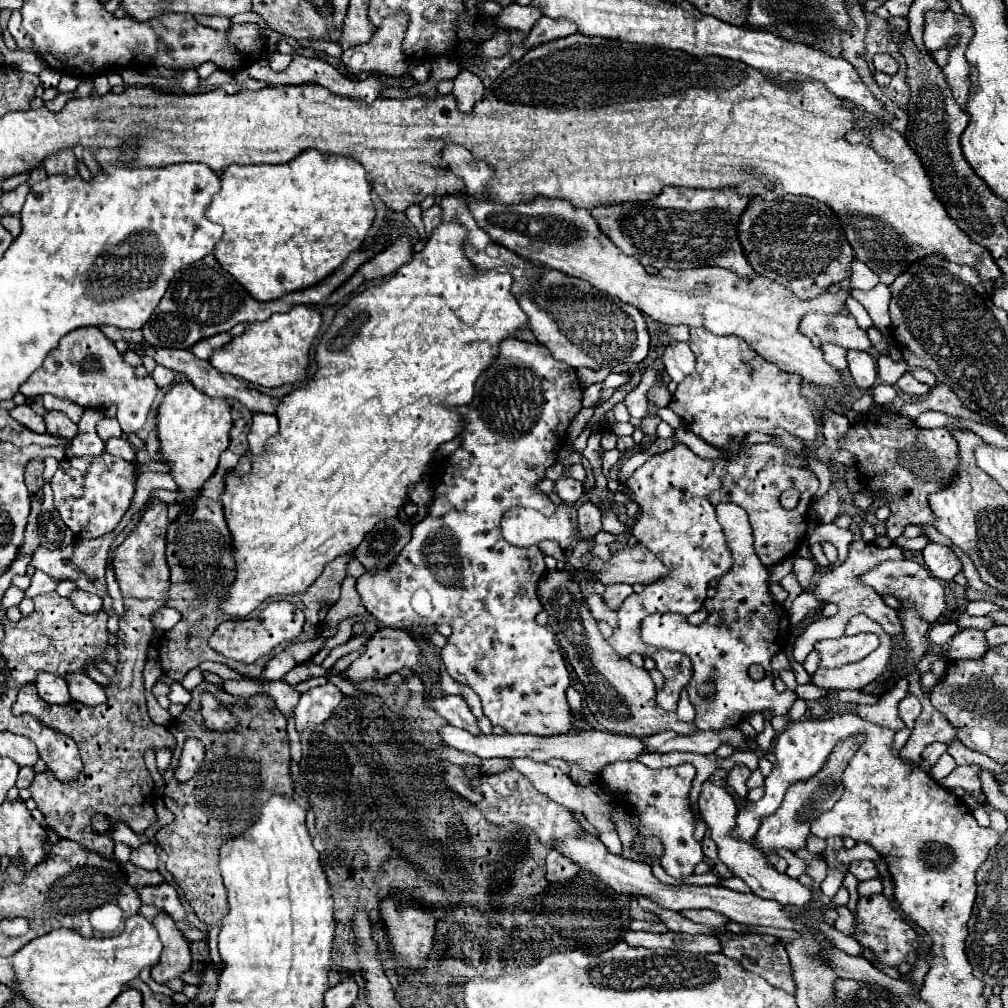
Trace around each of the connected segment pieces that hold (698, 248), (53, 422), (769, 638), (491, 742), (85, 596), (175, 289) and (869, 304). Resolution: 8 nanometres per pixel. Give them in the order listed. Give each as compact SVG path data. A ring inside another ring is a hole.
M666 187L658 197L650 201L634 201L622 205L606 205L592 209L592 217L598 221L600 229L612 239L614 245L622 249L622 253L636 257L644 267L652 265L660 269L696 269L696 267L724 267L734 271L740 277L758 275L748 263L744 249L738 239L738 223L742 213L746 211L752 197L736 193L736 189L684 189L684 187Z
M50 411L46 417L46 429L54 437L62 437L66 441L72 441L78 435L76 423L72 423L64 413L60 411Z
M718 505L718 521L728 537L728 547L732 549L734 565L720 579L718 595L706 601L708 619L704 625L694 627L684 615L678 613L652 613L640 625L642 641L650 647L660 647L668 651L678 651L692 661L692 681L688 683L690 701L696 709L694 723L704 731L722 731L728 727L738 727L750 713L772 713L786 715L792 703L798 699L796 693L778 693L772 685L770 659L774 653L786 648L791 634L789 615L780 603L776 603L768 593L769 572L752 549L752 529L748 515L738 505ZM760 665L766 675L762 681L748 677L748 667ZM704 683L714 685L714 693L702 697L698 687Z
M444 725L438 729L438 735L444 745L454 747L464 753L472 753L480 759L516 759L516 757L530 757L534 761L546 761L552 757L560 757L564 761L574 761L582 765L586 771L598 773L604 765L614 761L634 761L640 753L644 753L644 745L638 737L624 737L614 735L608 731L584 731L578 735L554 735L554 737L536 737L536 735L472 735L464 729Z
M88 591L72 593L70 601L76 603L76 609L80 609L82 613L96 613L102 609L102 599L96 597L94 593L88 593Z
M358 251L344 261L332 275L328 275L318 285L312 285L304 291L288 293L276 301L256 301L230 273L222 269L222 265L216 261L216 257L210 253L204 259L182 267L170 281L170 287L166 295L162 297L160 305L156 307L156 313L152 313L150 323L144 325L144 341L152 347L170 347L170 349L192 349L194 343L230 331L236 323L254 323L254 321L266 321L274 313L286 313L298 303L314 303L322 305L352 273L366 263L366 253Z
M878 283L874 289L870 291L854 291L852 293L854 299L858 299L866 311L870 313L872 321L874 321L874 327L878 331L882 331L884 335L890 335L888 333L888 303L890 303L890 289L884 285L884 283Z

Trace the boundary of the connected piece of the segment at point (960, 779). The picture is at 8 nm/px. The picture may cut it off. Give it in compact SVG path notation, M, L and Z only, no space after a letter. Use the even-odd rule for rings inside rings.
M966 765L964 767L956 767L950 775L939 781L944 788L954 789L954 787L962 787L966 791L980 791L980 765Z

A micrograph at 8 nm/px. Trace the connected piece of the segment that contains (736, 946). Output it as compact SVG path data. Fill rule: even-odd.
M732 931L716 935L722 945L722 953L742 963L744 969L762 975L770 985L782 987L788 993L794 993L794 979L788 961L784 943L772 935L736 935Z

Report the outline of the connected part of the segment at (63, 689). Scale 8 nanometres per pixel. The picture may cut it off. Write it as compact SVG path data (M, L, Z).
M40 673L40 677L36 677L36 687L38 687L38 695L40 695L46 703L68 705L68 703L72 701L66 679L62 679L62 677L58 677L58 675Z

